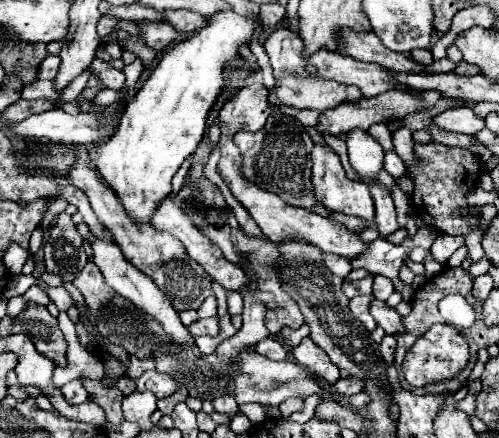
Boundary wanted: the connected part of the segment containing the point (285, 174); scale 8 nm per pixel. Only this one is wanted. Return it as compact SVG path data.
M272 110L266 124L268 126L258 132L240 130L234 136L234 144L242 152L242 176L264 190L278 194L282 200L286 200L292 206L308 208L320 216L328 216L330 212L316 202L312 192L310 152L314 148L314 142L306 132L306 126L300 124L294 116L288 116L280 110Z

